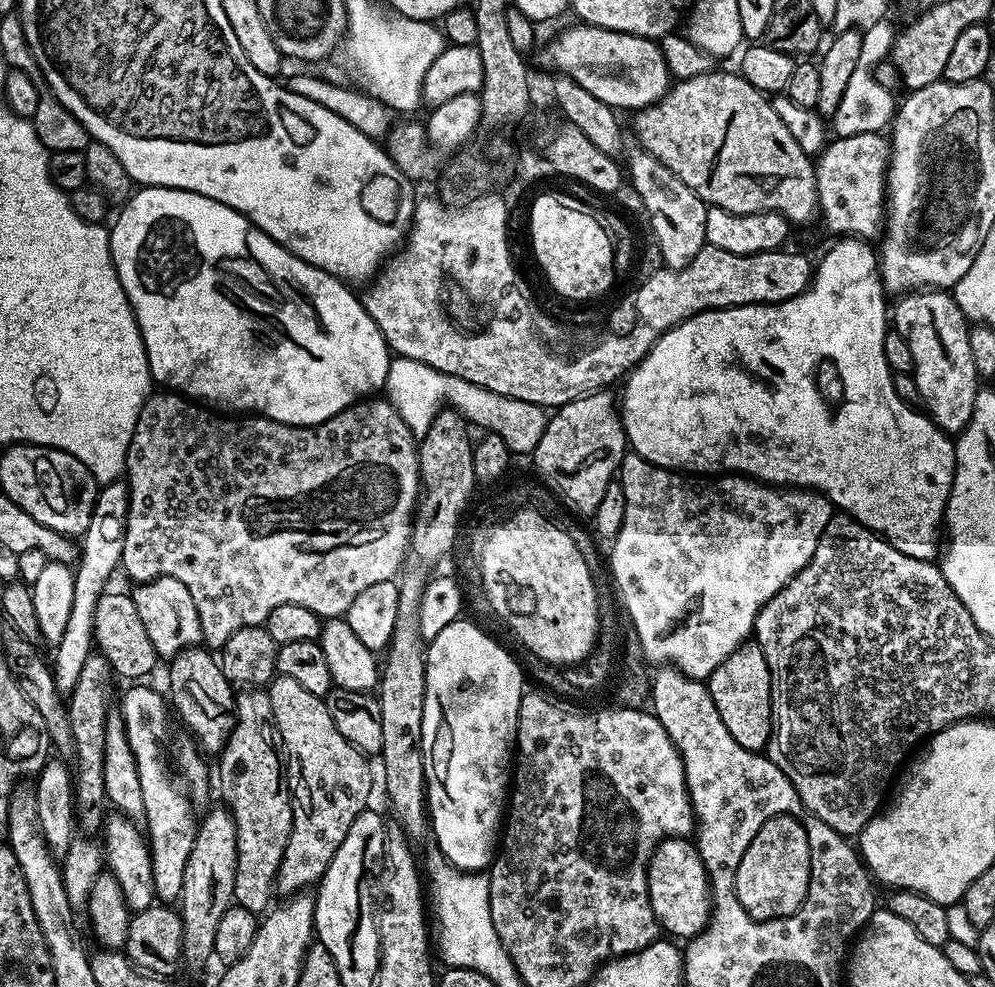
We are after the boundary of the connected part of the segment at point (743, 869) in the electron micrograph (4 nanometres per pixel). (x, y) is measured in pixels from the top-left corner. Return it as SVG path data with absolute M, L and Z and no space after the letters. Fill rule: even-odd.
M769 818L746 842L738 868L732 868L732 876L736 876L736 894L732 902L738 904L748 922L758 926L784 922L788 916L792 918L800 912L800 906L806 898L814 898L810 892L806 892L806 864L806 830L798 826L797 820Z

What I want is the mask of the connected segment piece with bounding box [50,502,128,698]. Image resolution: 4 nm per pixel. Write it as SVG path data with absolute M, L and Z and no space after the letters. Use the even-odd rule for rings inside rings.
M97 502L93 506L89 528L82 535L82 551L74 568L74 604L70 606L70 618L66 621L66 630L62 633L62 642L54 645L56 657L50 660L53 682L61 697L72 695L74 686L78 686L78 674L82 674L82 666L86 666L86 658L93 655L94 610L98 606L98 598L109 587L108 579L115 568L121 567L120 555L124 549L124 524L128 521L128 505L103 504Z

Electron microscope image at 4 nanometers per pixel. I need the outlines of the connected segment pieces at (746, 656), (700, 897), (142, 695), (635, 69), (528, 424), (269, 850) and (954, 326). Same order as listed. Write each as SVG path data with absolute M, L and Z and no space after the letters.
M745 642L734 650L712 671L707 681L708 693L726 726L730 730L730 738L751 752L767 749L768 742L774 731L772 719L772 683L770 670L766 666L766 658L760 645L755 642Z
M665 838L657 843L648 862L648 898L656 924L663 931L665 928L669 932L667 933L669 937L691 938L704 931L710 915L710 881L699 852L687 839Z
M146 684L131 685L123 698L118 711L123 718L127 742L138 766L144 810L144 828L151 854L151 874L154 878L156 900L160 902L179 901L186 862L194 844L198 822L192 818L193 803L187 795L172 788L168 768L162 760L162 750L156 728L164 720L164 704L161 698Z
M576 22L573 28L558 33L542 48L539 49L542 67L553 68L553 73L568 76L578 82L582 90L594 94L594 98L606 102L614 110L647 108L661 100L670 87L668 67L660 53L660 45L655 39L646 36Z
M396 356L389 361L387 376L384 379L384 392L389 404L406 423L413 439L416 440L424 438L429 432L433 418L438 416L446 405L470 424L472 422L482 428L488 428L484 430L500 437L509 453L526 456L535 451L548 421L545 409L538 404L498 395L456 375L446 375L429 364L405 356Z
M260 686L241 692L244 693L236 696L236 724L218 753L220 792L236 827L238 862L232 899L246 910L260 914L274 896L276 872L292 833L292 798L282 775L281 757L278 752L276 757L275 750L268 745L268 732L264 729L269 727L272 717L268 693Z
M913 290L901 295L890 312L890 324L906 338L914 366L910 373L916 379L923 411L933 424L946 434L964 431L974 414L978 377L970 350L970 321L959 309L953 293L948 290Z

